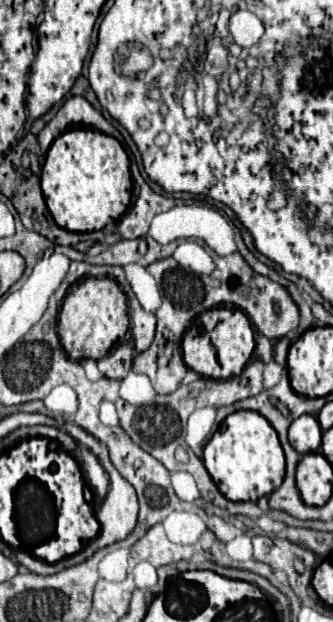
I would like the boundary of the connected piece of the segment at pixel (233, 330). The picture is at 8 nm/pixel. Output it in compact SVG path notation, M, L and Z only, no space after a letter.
M216 307L208 309L190 325L182 339L184 361L190 369L204 377L228 379L240 375L254 351L254 327L250 319L238 307Z

